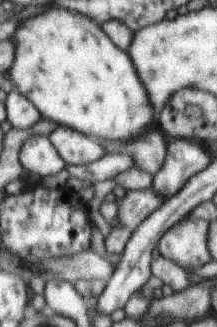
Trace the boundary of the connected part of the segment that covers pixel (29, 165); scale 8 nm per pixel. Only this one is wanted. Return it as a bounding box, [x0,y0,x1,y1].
[18,135,68,177]

